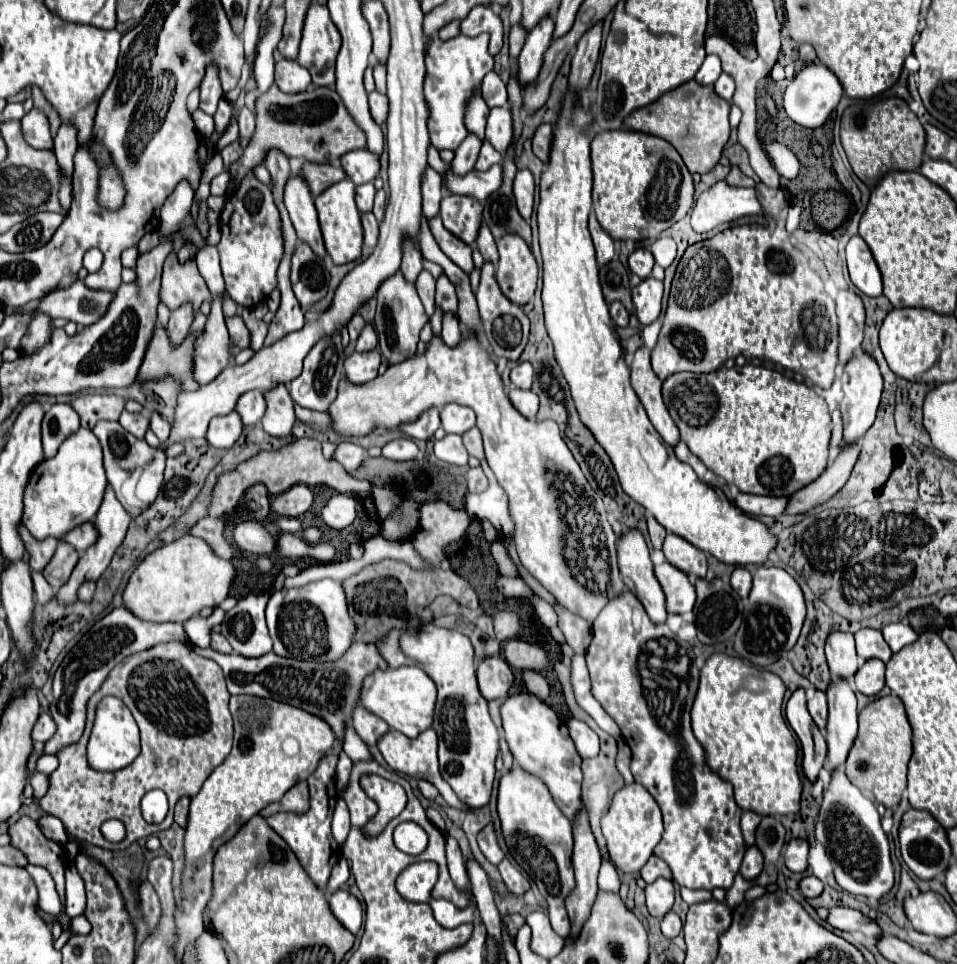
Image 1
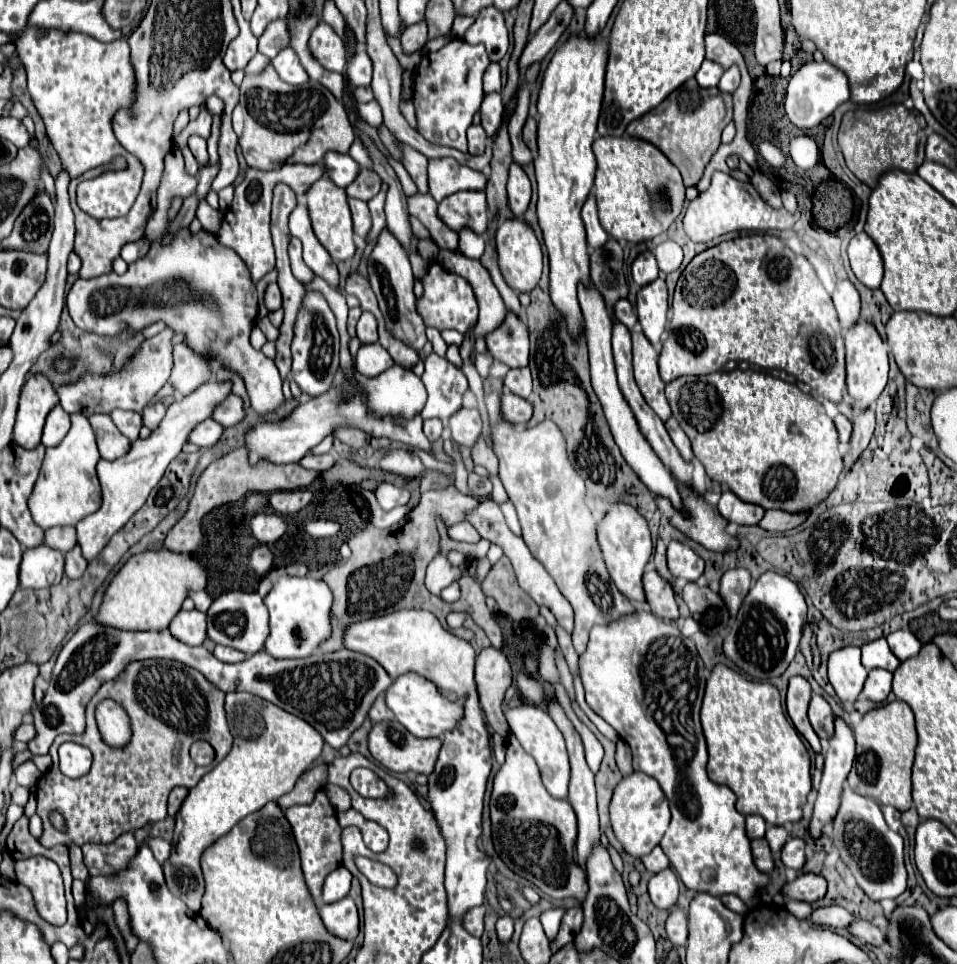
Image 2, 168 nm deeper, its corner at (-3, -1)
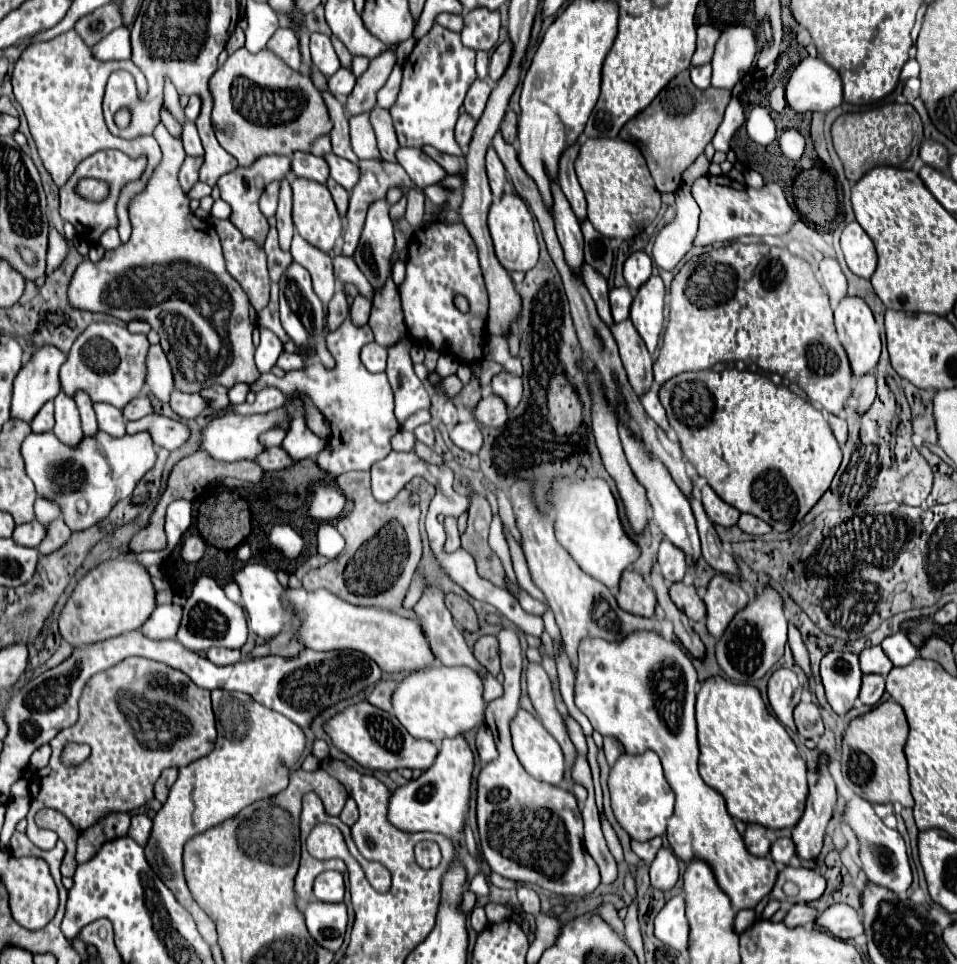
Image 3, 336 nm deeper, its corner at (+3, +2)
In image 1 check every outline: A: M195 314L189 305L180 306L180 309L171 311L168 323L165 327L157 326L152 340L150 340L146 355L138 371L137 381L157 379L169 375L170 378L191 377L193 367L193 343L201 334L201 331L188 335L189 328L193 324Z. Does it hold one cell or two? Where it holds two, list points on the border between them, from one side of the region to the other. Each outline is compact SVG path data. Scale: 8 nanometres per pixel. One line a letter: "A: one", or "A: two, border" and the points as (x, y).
A: two, border (165, 327), (168, 341), (174, 348), (187, 334)

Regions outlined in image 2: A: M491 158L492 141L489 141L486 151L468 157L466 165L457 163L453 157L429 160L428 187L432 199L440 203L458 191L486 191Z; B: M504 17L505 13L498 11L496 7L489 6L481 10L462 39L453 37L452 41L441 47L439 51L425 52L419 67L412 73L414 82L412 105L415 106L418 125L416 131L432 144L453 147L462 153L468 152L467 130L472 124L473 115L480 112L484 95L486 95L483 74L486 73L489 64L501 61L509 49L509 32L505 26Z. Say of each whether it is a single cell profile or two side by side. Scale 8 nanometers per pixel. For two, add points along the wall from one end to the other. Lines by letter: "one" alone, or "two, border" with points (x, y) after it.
A: two, border (466, 166), (477, 170), (487, 173)
B: two, border (462, 39), (470, 44), (481, 43), (491, 62)

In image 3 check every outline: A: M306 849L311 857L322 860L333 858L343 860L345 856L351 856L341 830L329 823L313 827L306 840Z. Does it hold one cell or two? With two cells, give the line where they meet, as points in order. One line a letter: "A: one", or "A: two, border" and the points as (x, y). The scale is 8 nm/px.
A: one

